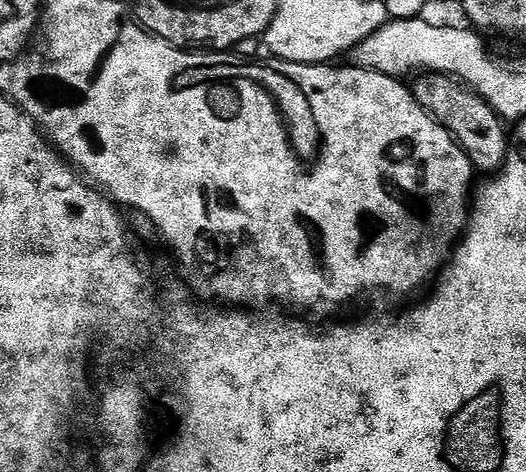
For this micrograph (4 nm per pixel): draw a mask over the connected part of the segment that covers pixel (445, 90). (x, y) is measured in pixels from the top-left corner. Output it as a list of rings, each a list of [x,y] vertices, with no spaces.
[[[435,76],[434,83],[420,83],[414,87],[414,95],[417,97],[417,101],[427,112],[442,127],[448,129],[450,135],[454,136],[454,139],[459,145],[466,151],[466,155],[469,157],[471,163],[479,172],[486,172],[487,175],[495,174],[499,172],[506,163],[506,160],[510,154],[510,137],[509,134],[505,133],[505,124],[501,119],[501,116],[495,113],[493,109],[488,105],[486,101],[475,95],[468,87],[456,82],[449,76]]]

